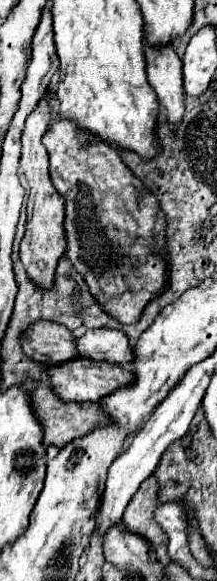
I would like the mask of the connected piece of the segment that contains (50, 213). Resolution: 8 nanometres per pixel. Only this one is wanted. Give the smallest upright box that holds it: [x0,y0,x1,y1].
[20,91,66,289]

